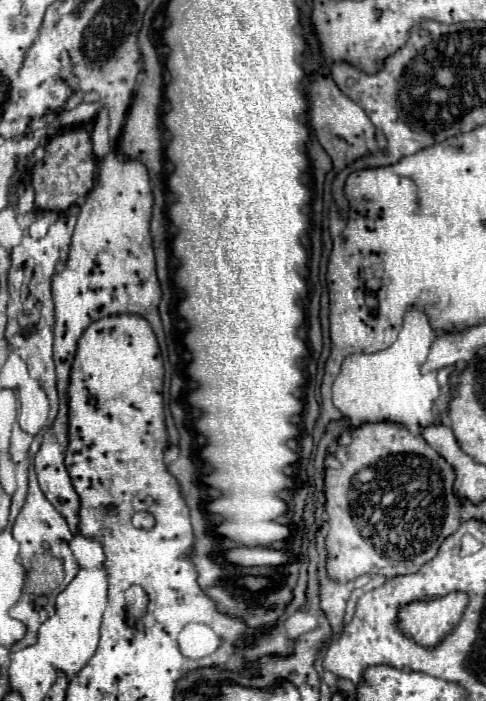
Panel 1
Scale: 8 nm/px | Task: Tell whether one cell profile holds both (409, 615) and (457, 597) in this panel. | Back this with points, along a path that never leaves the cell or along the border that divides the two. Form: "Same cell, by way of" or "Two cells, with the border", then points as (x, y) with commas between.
Same cell, by way of (444, 607)

